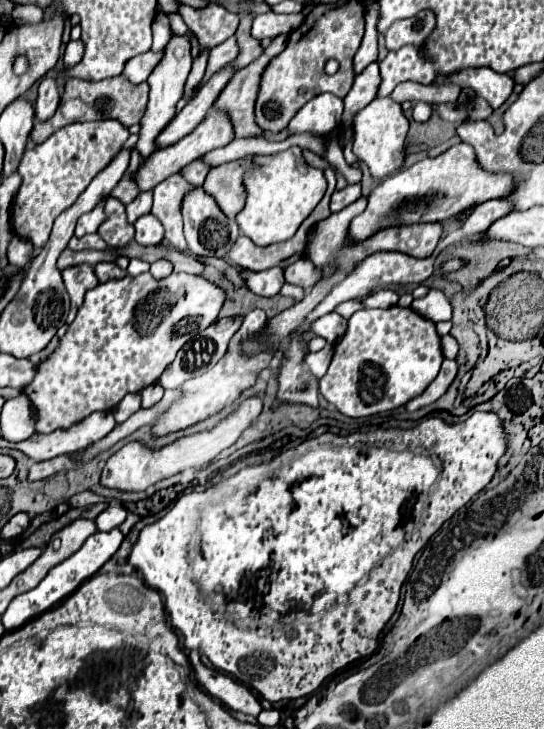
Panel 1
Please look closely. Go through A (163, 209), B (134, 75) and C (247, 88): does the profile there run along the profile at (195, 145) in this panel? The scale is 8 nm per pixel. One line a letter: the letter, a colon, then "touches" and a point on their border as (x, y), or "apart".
A: touches (165, 179)
B: apart
C: touches (229, 116)

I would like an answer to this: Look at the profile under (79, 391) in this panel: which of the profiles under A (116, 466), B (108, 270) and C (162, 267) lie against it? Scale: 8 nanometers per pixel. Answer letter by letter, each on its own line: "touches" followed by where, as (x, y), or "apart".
A: apart
B: touches (113, 279)
C: touches (159, 279)

